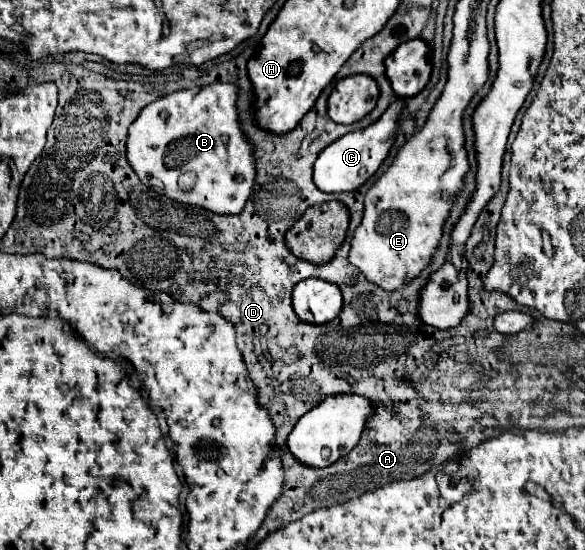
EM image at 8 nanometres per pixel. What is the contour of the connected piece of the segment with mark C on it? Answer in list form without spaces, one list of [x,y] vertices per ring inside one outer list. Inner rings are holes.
[[[396,99],[384,111],[382,119],[374,121],[366,129],[346,133],[344,137],[330,143],[314,163],[314,183],[318,185],[318,189],[324,193],[344,193],[344,191],[356,191],[360,185],[364,185],[378,171],[382,161],[388,157],[388,151],[398,135],[398,121],[402,109],[404,109],[404,99]]]

